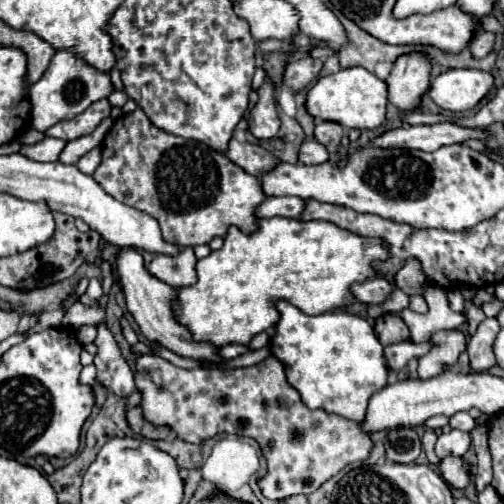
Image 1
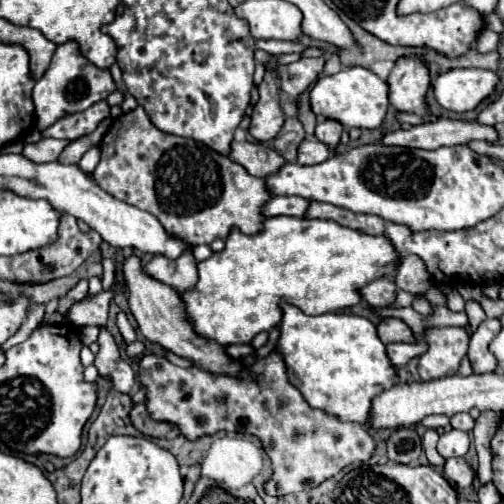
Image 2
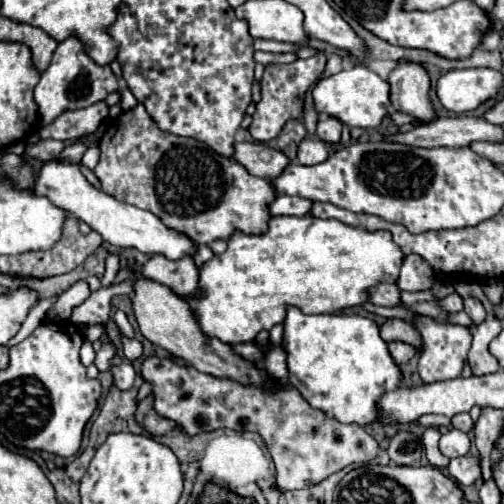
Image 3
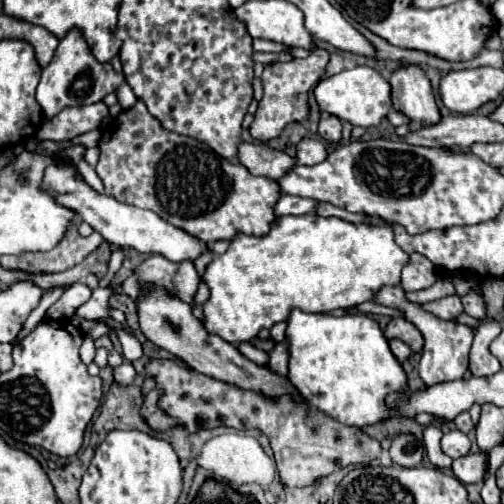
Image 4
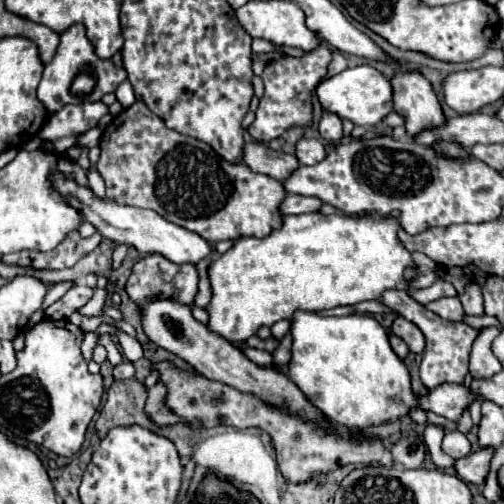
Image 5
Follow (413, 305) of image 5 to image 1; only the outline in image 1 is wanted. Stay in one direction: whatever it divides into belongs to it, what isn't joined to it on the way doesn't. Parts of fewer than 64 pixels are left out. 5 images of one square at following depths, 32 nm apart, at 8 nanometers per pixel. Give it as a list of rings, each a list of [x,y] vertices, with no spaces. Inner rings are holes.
[[[372,278],[364,284],[354,284],[352,294],[364,304],[384,304],[392,294],[394,286],[386,278]],[[440,330],[430,336],[430,352],[418,360],[418,376],[428,380],[440,376],[448,366],[456,366],[460,354],[466,350],[468,336],[462,330]]]

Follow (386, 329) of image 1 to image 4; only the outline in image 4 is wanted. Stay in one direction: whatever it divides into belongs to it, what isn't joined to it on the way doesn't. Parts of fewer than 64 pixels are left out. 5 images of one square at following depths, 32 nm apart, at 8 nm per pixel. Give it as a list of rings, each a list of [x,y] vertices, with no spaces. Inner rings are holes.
[[[396,318],[392,320],[386,330],[384,330],[384,336],[390,340],[390,338],[400,338],[402,342],[406,342],[412,352],[422,352],[424,348],[424,336],[422,332],[408,320],[402,320],[402,318]]]

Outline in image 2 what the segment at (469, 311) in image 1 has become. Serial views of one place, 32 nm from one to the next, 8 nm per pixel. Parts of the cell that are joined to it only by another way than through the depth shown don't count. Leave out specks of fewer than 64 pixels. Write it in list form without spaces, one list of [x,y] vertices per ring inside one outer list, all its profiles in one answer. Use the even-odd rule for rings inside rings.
[[[468,300],[468,302],[466,302],[466,314],[468,314],[468,318],[470,318],[470,330],[476,330],[478,324],[480,324],[482,320],[486,320],[486,314],[484,314],[482,306],[480,306],[478,302],[474,302],[474,300]]]

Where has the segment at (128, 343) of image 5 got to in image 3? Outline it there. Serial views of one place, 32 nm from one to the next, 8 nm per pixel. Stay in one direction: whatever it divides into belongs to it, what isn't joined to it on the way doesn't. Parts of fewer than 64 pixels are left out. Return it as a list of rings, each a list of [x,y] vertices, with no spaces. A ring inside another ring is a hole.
[[[122,334],[122,346],[124,346],[124,356],[128,360],[136,360],[142,356],[142,344],[136,338],[128,338]]]

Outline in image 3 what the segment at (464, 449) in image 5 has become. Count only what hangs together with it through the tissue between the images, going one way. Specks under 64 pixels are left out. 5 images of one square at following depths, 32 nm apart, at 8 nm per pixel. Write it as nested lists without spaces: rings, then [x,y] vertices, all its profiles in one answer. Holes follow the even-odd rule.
[[[452,428],[440,438],[440,450],[448,458],[456,458],[468,454],[471,447],[471,440],[464,432]]]

